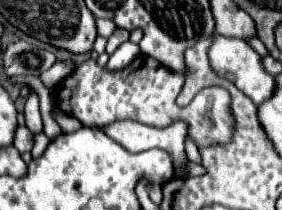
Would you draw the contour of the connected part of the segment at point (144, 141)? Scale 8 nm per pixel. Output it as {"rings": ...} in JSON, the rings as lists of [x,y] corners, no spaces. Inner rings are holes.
{"rings":[[[119,121],[111,123],[111,127],[103,127],[111,139],[115,139],[121,147],[125,147],[131,153],[147,151],[147,149],[161,149],[169,153],[175,169],[177,179],[187,177],[187,155],[185,155],[185,131],[183,123],[173,123],[169,127],[157,129],[157,127],[147,127],[141,123],[131,123],[131,121]]]}

